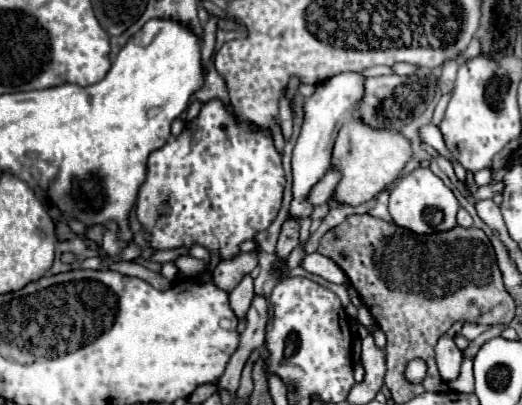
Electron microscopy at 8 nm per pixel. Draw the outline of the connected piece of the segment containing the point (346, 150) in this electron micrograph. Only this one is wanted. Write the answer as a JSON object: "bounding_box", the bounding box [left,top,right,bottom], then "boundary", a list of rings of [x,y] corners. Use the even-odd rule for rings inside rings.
{"bounding_box":[332,118,410,206],"boundary":[[[358,118],[350,120],[340,128],[332,148],[332,168],[342,174],[332,198],[346,206],[360,206],[384,190],[384,186],[394,182],[410,158],[410,144],[400,132],[374,130],[362,124]]]}

